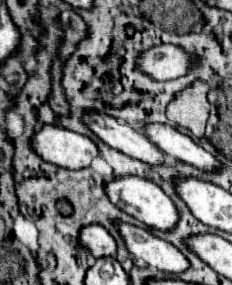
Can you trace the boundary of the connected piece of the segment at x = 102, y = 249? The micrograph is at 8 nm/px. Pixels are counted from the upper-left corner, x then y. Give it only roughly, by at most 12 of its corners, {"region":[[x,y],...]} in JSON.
{"region":[[89,225],[79,241],[93,257],[117,253],[115,237],[101,225]]}

